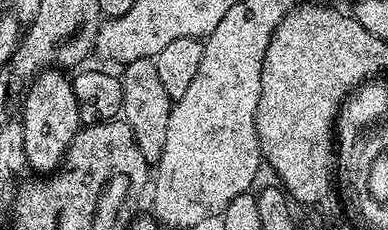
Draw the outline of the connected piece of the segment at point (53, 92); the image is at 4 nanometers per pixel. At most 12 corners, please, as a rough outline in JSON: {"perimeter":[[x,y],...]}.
{"perimeter":[[42,69],[19,118],[28,170],[52,173],[83,126],[73,80]]}

